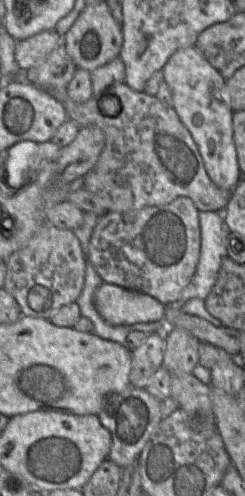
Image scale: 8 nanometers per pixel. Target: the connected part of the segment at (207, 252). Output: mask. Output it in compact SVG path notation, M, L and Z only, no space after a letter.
M199 211L201 248L199 261L189 284L179 299L171 304L181 306L192 298L205 300L214 286L221 262L227 256L227 233L222 212Z

